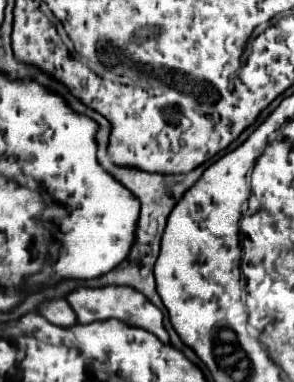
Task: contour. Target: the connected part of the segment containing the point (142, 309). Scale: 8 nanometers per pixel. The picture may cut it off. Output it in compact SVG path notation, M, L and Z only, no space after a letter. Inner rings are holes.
M79 287L77 291L73 291L67 297L67 303L73 307L73 311L77 315L77 321L81 325L95 323L95 321L117 319L117 321L121 321L125 325L145 329L145 331L153 333L159 341L169 343L169 335L167 335L167 331L163 327L163 313L145 295L141 295L139 291L133 291L131 287L103 287L103 289L85 289L85 287Z

